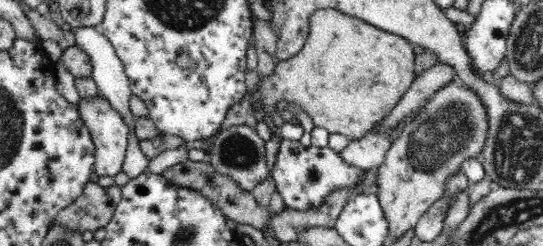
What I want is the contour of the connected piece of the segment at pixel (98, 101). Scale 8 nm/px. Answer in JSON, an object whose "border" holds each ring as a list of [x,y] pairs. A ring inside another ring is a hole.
{"border":[[[101,93],[95,99],[81,99],[79,101],[79,115],[85,121],[87,129],[91,131],[91,139],[95,145],[95,173],[99,177],[115,179],[115,175],[119,175],[123,171],[131,129],[127,127],[123,115],[119,111],[111,109],[111,105],[101,97]]]}

